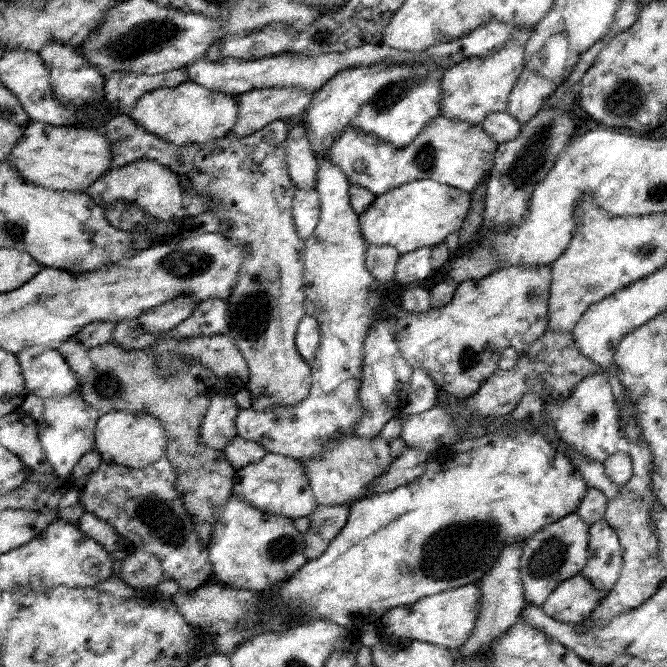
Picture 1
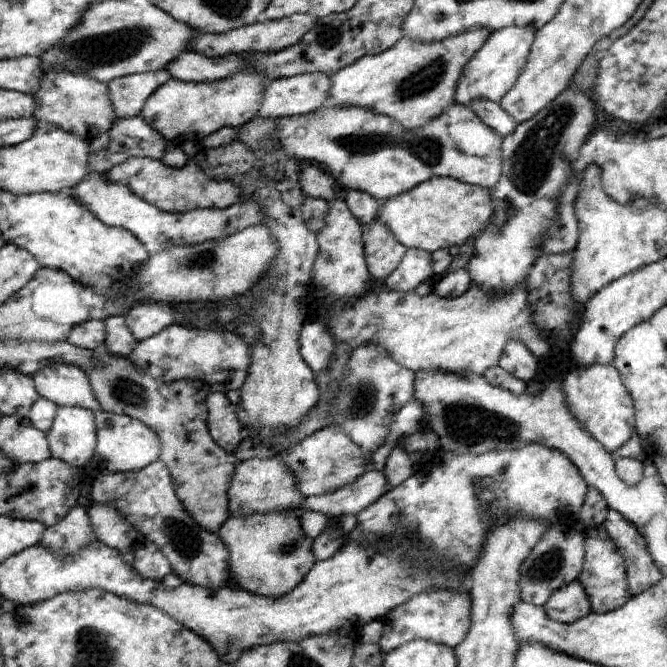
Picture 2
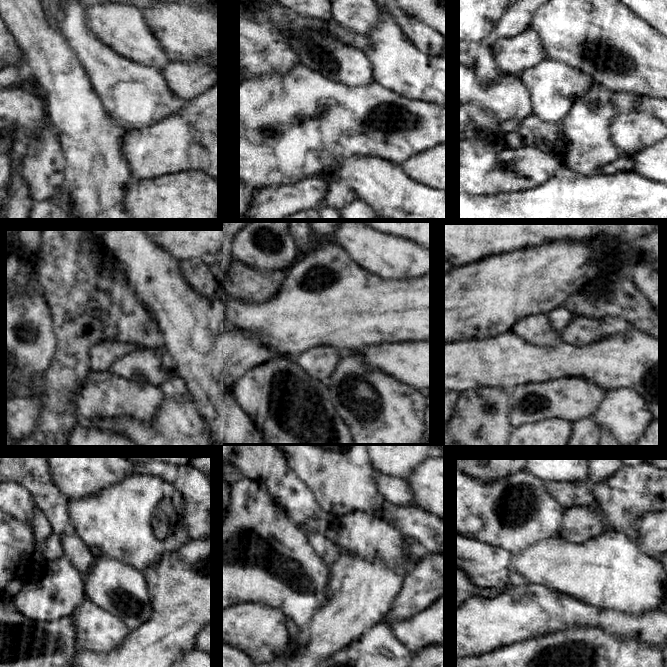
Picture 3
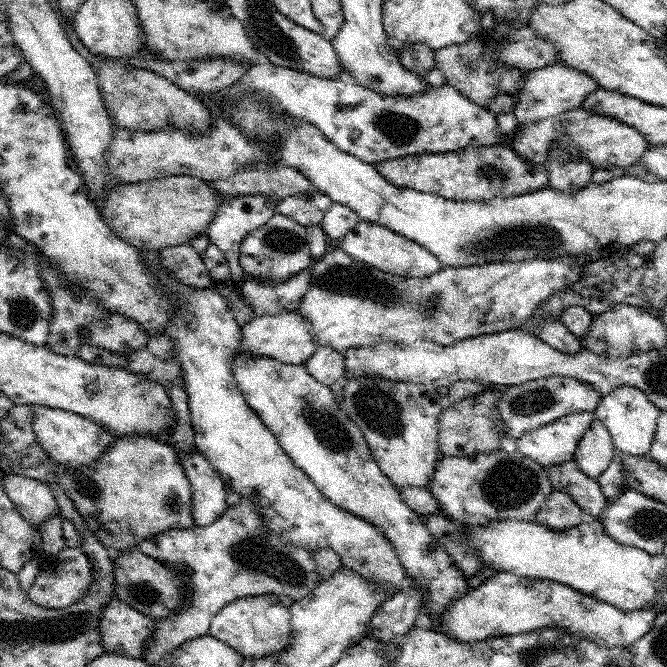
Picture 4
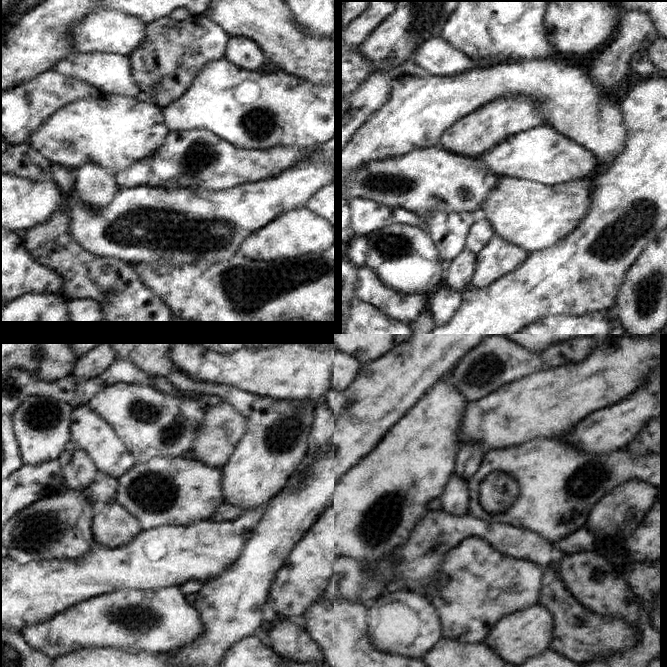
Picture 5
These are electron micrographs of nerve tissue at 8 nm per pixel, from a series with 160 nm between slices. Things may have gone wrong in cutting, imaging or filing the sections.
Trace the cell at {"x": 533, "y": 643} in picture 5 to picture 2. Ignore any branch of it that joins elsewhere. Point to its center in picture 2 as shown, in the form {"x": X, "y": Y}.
{"x": 572, "y": 603}

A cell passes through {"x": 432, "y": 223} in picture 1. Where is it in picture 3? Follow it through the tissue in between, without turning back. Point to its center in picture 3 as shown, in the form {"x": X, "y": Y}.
{"x": 187, "y": 206}

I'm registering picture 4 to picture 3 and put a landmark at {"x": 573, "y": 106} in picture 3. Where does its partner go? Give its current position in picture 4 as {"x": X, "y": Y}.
{"x": 558, "y": 111}

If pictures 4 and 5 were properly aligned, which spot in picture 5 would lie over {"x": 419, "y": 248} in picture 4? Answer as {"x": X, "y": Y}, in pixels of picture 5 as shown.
{"x": 248, "y": 235}

